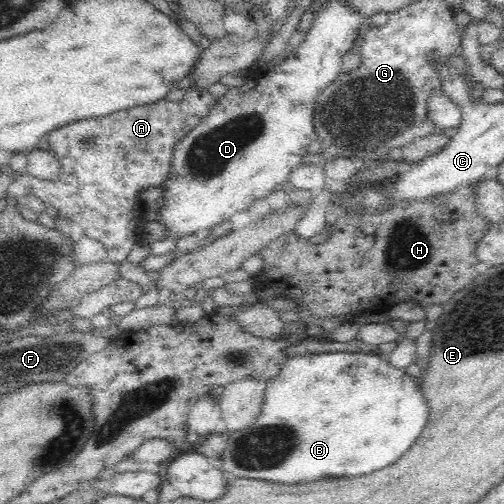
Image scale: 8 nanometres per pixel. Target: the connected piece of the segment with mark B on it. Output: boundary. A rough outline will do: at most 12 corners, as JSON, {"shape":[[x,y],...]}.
{"shape":[[372,353],[286,359],[229,431],[229,476],[362,476],[426,426],[419,377]]}

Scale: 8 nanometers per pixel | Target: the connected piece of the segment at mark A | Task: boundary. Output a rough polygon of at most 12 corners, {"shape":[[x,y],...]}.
{"shape":[[180,101],[77,120],[44,138],[55,180],[20,175],[120,263],[144,238],[142,190],[216,104]]}

